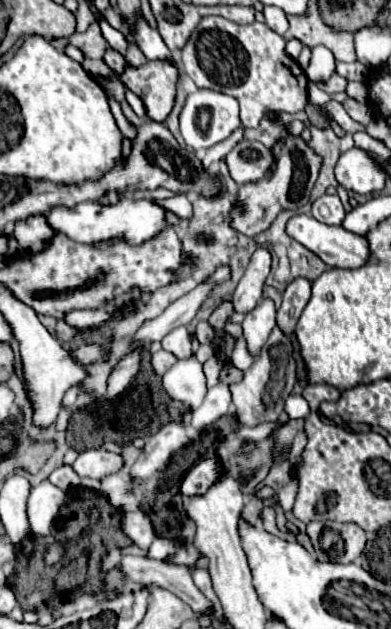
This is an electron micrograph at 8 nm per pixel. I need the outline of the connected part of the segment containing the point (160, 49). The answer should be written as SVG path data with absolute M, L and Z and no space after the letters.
M138 17L138 25L136 27L138 27L136 35L126 35L126 39L136 41L136 45L142 49L146 59L154 61L154 55L158 55L160 61L168 61L168 63L174 63L176 67L180 67L178 61L172 57L170 49L166 47L166 43L162 41L162 37L160 37L160 33L156 29L148 27L148 23L142 17Z

